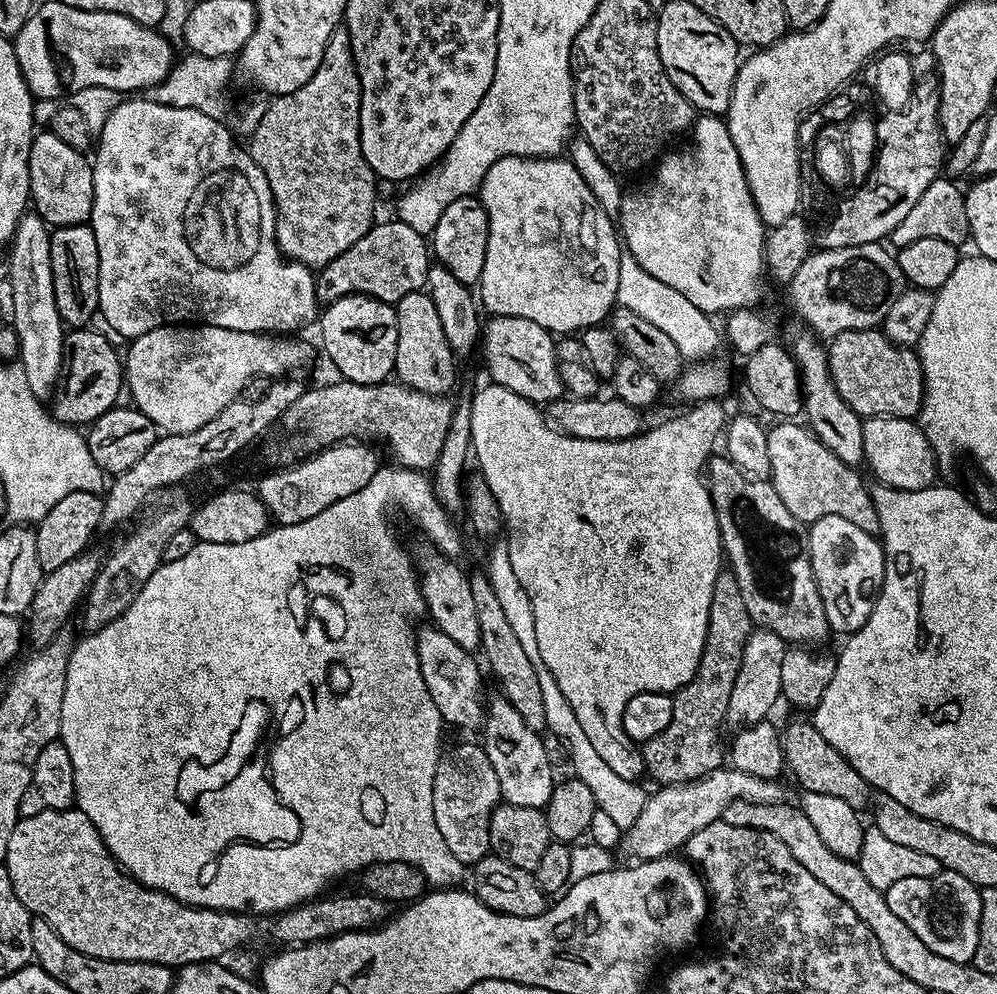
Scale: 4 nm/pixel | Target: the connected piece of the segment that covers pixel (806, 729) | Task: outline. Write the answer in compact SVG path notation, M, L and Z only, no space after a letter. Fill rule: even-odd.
M811 722L792 724L788 729L785 727L782 732L782 743L787 771L789 773L792 771L796 775L796 780L801 784L800 788L803 791L830 794L831 797L842 798L857 810L864 810L867 804L869 807L874 796L873 789L868 787L862 774L858 774L858 770L850 766L848 759L838 754L838 750L834 750L834 746L830 746L830 742L822 738L822 734L818 734L818 730Z

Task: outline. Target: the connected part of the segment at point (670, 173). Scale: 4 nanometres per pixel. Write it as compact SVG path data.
M716 114L697 115L688 138L685 148L661 155L654 168L656 173L641 188L634 189L629 196L628 193L621 195L618 230L623 245L634 254L642 270L678 290L682 298L690 298L698 310L731 314L738 308L755 309L766 281L766 225L750 194L742 158L738 158L738 146L734 146L734 138L730 138L727 119Z

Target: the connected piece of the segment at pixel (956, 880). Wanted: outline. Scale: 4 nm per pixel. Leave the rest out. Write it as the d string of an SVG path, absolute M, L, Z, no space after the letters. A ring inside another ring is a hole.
M941 870L930 878L902 878L884 892L886 902L934 954L950 958L950 962L967 964L975 961L980 933L981 889L966 882L962 874Z

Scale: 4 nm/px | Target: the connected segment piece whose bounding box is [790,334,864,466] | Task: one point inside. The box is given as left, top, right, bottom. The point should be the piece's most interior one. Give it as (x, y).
(839, 428)

